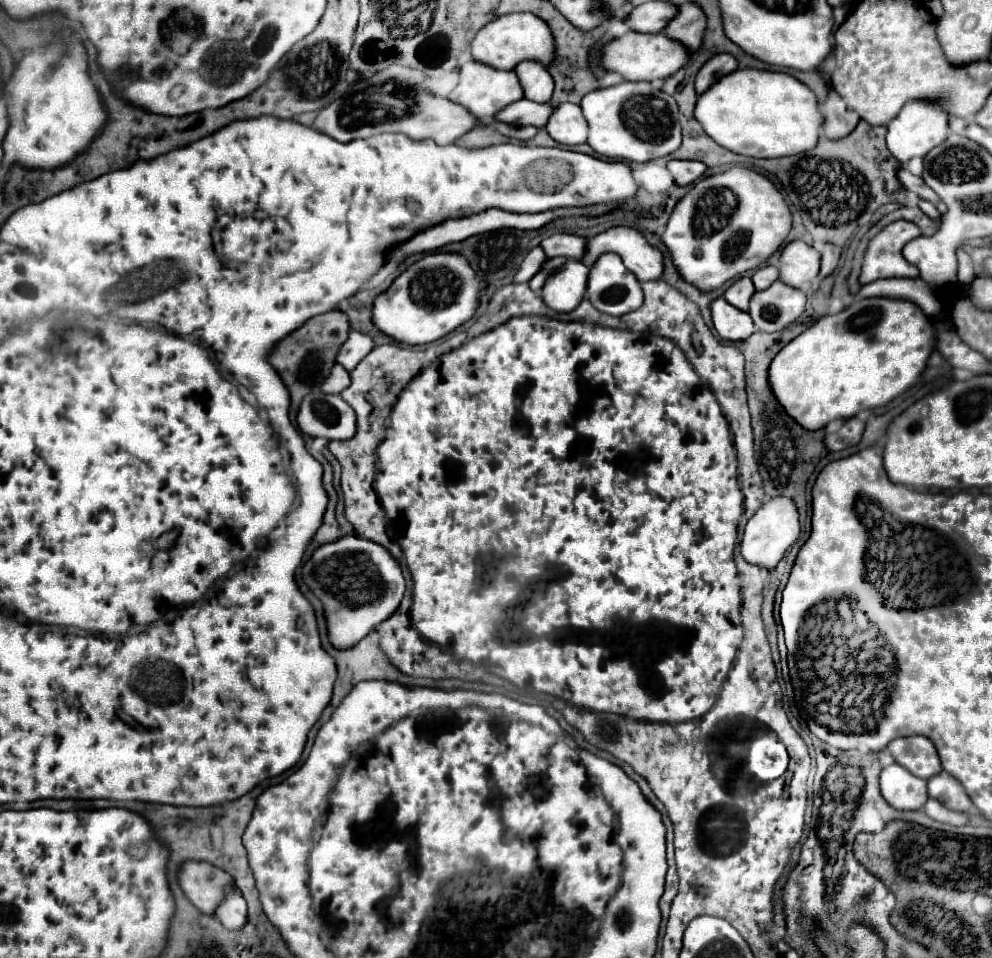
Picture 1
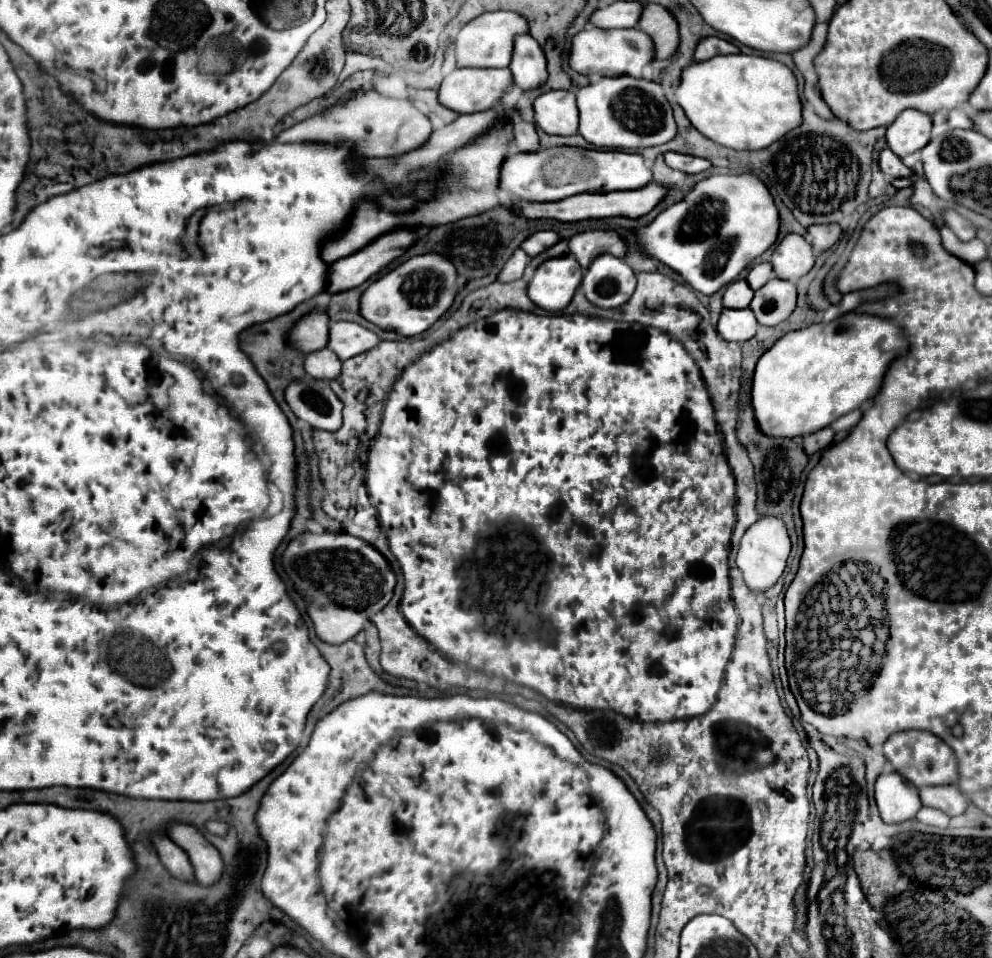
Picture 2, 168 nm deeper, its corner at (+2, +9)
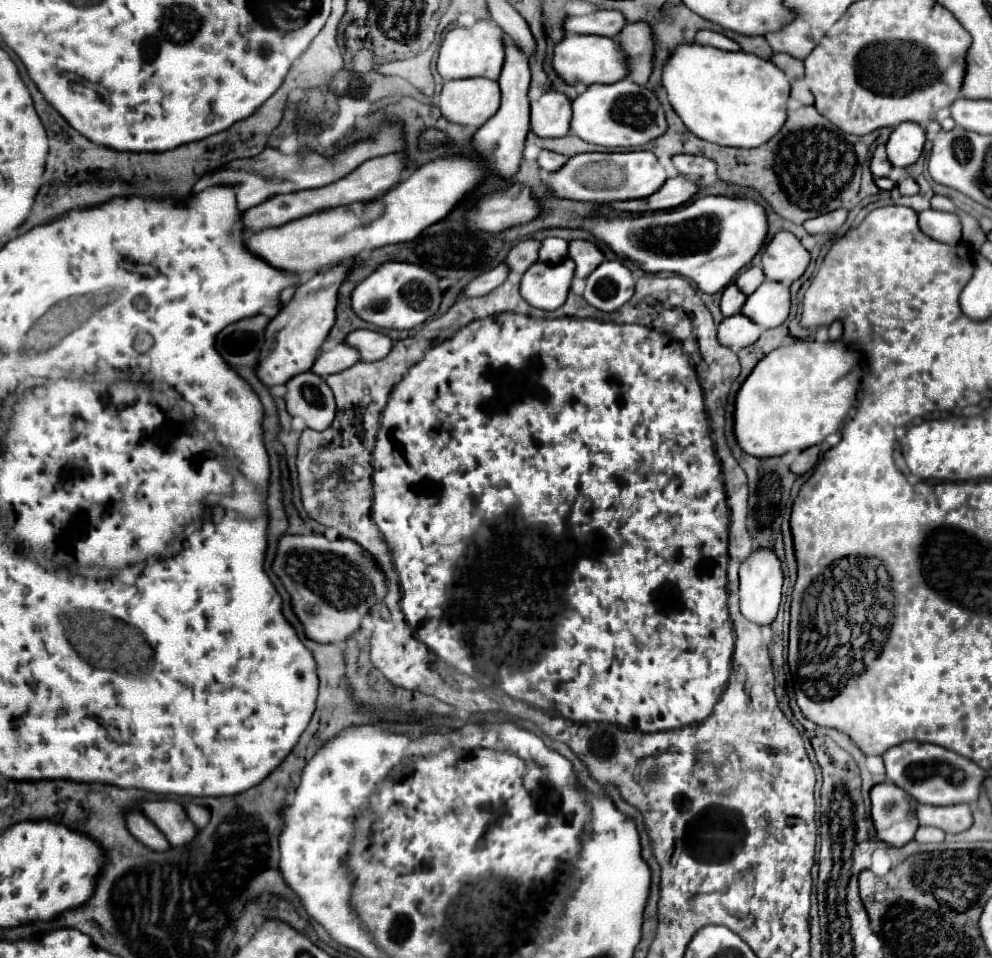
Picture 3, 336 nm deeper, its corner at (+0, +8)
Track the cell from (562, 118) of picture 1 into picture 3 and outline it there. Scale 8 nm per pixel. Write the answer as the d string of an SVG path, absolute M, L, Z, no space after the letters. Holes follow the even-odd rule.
M545 92L539 100L530 103L530 131L541 138L557 138L569 134L571 128L571 100L561 92Z

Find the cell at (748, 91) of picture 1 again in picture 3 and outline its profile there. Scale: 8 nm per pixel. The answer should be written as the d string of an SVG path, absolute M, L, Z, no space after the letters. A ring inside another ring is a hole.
M679 46L669 62L663 68L663 86L669 94L669 102L683 120L683 124L697 134L701 140L719 144L719 146L733 146L733 148L757 148L765 140L771 140L787 120L787 100L791 96L791 86L785 74L769 62L755 54L739 52L725 52L711 46Z

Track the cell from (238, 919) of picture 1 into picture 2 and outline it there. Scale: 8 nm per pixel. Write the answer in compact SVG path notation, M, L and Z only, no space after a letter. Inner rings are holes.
M171 825L171 829L167 829L167 835L187 853L197 883L211 885L219 879L223 861L219 857L219 851L203 837L199 829L193 825Z

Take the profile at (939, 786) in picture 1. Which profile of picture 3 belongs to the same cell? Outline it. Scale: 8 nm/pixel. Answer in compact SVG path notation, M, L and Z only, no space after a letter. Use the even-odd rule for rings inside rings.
M953 804L953 806L917 806L919 824L937 826L945 832L963 832L973 824L971 806L969 804Z

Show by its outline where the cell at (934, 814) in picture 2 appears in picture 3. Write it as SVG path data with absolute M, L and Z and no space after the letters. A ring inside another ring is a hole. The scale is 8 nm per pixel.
M919 826L915 838L919 842L939 842L945 838L945 832L939 828L931 828L931 826Z

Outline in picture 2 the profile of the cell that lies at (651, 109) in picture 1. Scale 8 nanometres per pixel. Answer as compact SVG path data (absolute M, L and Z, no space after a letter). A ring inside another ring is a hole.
M599 77L577 91L579 135L605 149L643 149L671 141L677 133L673 111L659 83L635 77Z

